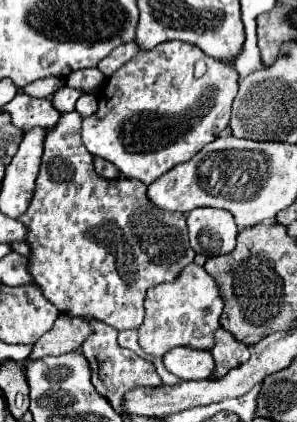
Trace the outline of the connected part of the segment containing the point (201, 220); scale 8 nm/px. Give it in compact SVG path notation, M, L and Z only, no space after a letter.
M195 208L187 214L189 242L197 254L221 256L235 248L237 226L227 210Z

